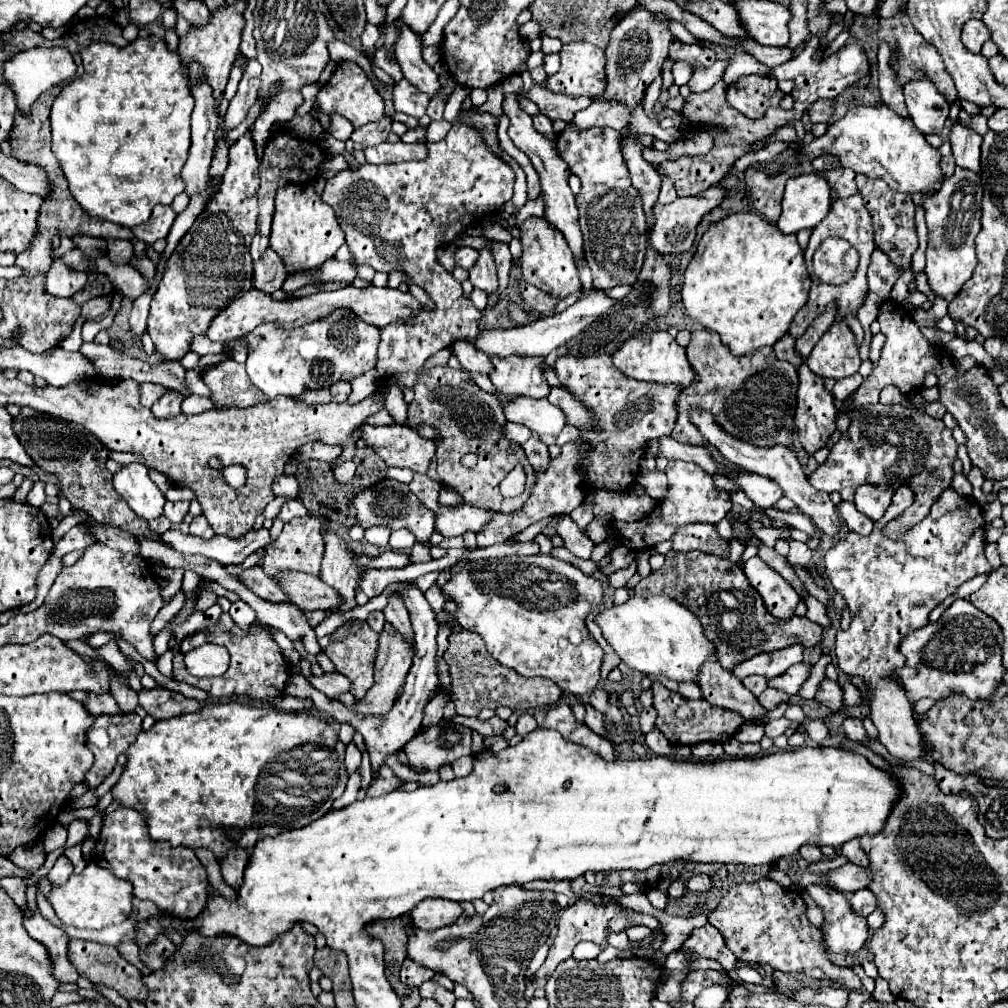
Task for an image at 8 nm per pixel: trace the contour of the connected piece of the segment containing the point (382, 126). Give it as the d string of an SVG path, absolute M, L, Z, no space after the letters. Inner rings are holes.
M381 118L377 122L369 122L369 124L353 130L351 140L359 142L361 146L377 146L387 140L389 132L391 132L391 118Z

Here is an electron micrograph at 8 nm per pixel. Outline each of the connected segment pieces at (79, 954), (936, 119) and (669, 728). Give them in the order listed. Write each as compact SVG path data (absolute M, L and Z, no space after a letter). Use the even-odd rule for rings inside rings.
M71 938L69 940L69 958L73 962L73 966L77 968L77 972L91 980L93 984L101 984L101 986L107 986L107 988L115 988L123 998L135 998L135 1000L145 1000L145 986L141 984L141 972L131 964L127 962L119 952L117 948L111 948L111 946L103 946L103 944L97 944L97 942L85 942L85 940L77 940L77 938Z
M923 76L905 84L905 104L913 124L923 134L939 134L943 130L949 116L949 102L941 96L931 78Z
M653 682L651 690L653 690L653 708L657 710L655 726L667 736L667 740L673 746L679 746L679 744L693 746L699 742L721 742L723 744L725 740L731 740L735 732L741 728L741 724L745 722L741 720L741 716L737 716L737 712L711 706L707 700L687 700L681 694L665 688L661 682Z

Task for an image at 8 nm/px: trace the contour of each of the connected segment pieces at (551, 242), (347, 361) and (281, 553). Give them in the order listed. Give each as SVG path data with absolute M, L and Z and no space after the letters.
M531 216L525 222L519 222L517 228L521 230L521 242L523 242L523 256L521 256L523 278L551 296L565 298L571 292L577 292L581 288L581 280L565 236L543 216Z
M337 308L337 310L331 312L329 316L323 316L323 318L315 320L315 322L311 322L311 324L305 324L305 326L301 326L301 328L285 330L285 328L279 328L279 326L273 326L273 324L263 324L263 326L255 328L253 332L249 332L249 336L241 336L241 338L237 338L237 340L229 340L227 344L231 344L231 342L243 342L243 344L247 344L247 374L249 374L251 382L253 382L263 394L267 394L269 398L275 398L275 396L279 396L279 394L283 394L283 396L299 396L299 394L303 394L303 392L307 392L307 390L327 388L329 384L335 384L335 382L339 382L339 380L353 380L353 378L357 378L357 376L361 376L361 374L373 370L375 364L377 364L377 350L379 350L379 342L381 342L381 332L379 332L379 328L375 328L375 326L363 322L359 316L355 316L355 312L351 312L349 308Z
M311 514L301 520L291 520L285 524L279 538L273 540L265 550L267 552L263 558L263 570L267 576L275 576L281 570L301 570L317 576L323 560L323 550L325 550L325 542L321 536L321 522Z

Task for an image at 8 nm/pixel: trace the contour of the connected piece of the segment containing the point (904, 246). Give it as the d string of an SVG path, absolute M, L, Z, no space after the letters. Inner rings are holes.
M863 174L855 176L857 188L863 196L863 202L873 218L873 230L875 230L875 244L879 250L883 250L889 260L895 264L897 272L903 274L911 266L911 256L917 250L917 230L915 230L915 204L911 200L911 194L893 192L883 180L873 180Z

